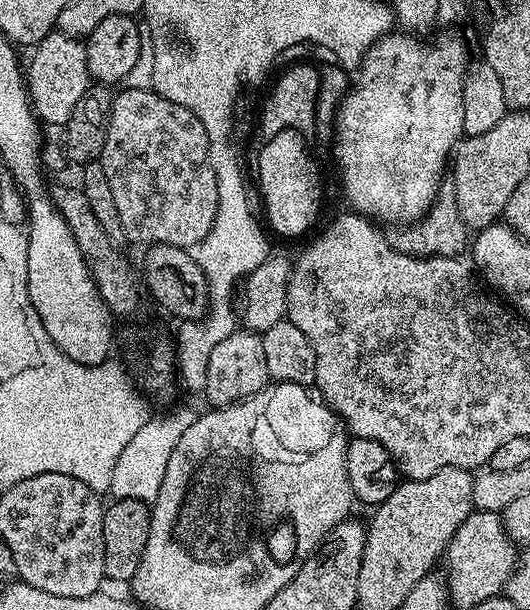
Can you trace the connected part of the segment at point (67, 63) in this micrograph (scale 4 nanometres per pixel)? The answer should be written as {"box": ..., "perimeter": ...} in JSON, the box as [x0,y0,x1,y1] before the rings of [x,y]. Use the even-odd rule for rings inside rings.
{"box":[26,30,90,126],"perimeter":[[[54,30],[42,42],[35,45],[32,61],[26,64],[26,83],[28,99],[32,101],[32,110],[41,125],[66,126],[74,106],[82,99],[82,94],[90,87],[88,74],[88,50],[83,39],[67,36],[65,32]]]}

